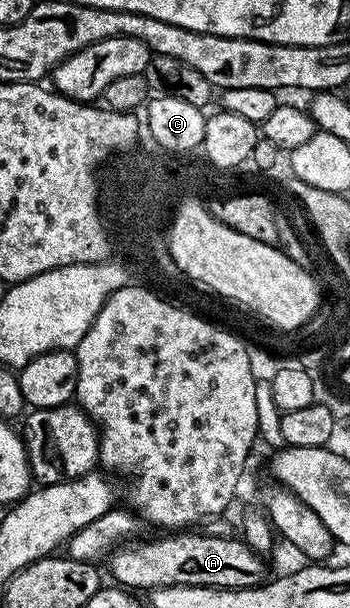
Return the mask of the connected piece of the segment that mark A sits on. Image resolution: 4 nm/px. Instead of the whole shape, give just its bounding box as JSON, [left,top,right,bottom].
[109,530,264,590]

